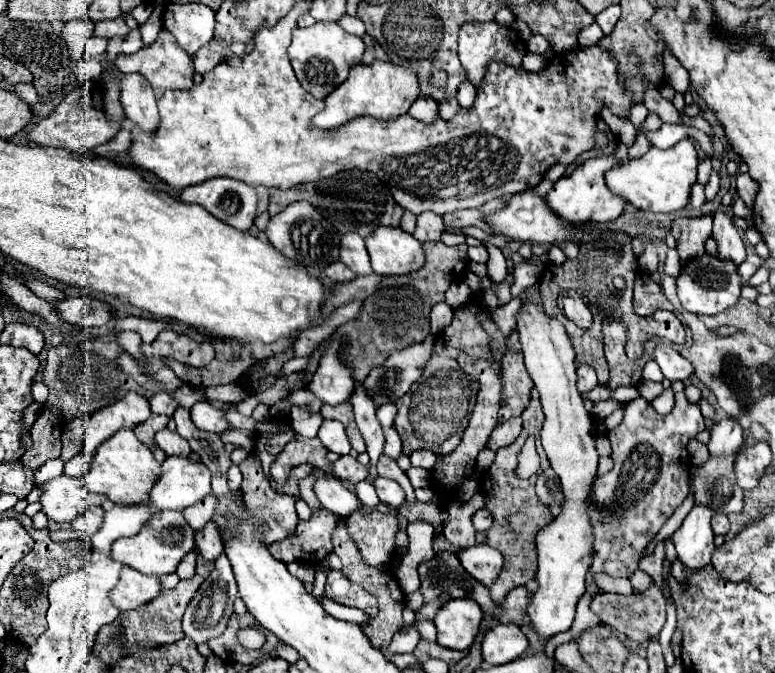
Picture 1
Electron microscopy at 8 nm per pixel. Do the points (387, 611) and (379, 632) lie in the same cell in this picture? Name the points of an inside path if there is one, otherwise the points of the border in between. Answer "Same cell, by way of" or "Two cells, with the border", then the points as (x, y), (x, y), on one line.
Same cell, by way of (383, 622)

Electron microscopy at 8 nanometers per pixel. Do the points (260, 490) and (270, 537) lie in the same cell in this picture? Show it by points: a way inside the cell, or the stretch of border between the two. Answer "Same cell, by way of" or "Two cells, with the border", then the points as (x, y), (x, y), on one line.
Same cell, by way of (265, 501), (274, 525), (272, 536)

